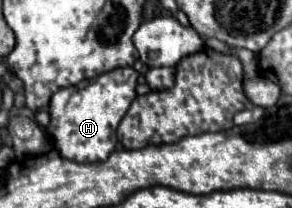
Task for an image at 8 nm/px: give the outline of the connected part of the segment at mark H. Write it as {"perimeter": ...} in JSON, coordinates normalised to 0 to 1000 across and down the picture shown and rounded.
{"perimeter":[[[421,322],[380,351],[353,351],[325,370],[325,389],[284,389],[271,399],[271,418],[250,409],[202,428],[168,495],[175,591],[161,611],[161,639],[188,678],[188,707],[209,726],[209,745],[264,784],[360,774],[401,697],[394,630],[469,457],[462,418],[469,341],[455,322]]]}

